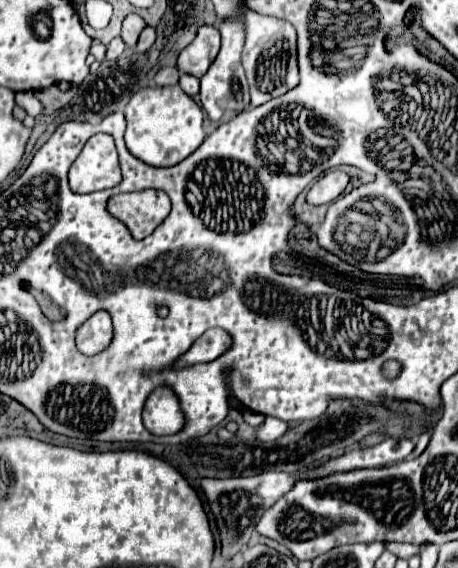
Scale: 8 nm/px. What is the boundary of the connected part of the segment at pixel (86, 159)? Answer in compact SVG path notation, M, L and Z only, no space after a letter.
M94 134L70 168L70 190L90 194L120 182L118 154L110 134Z

